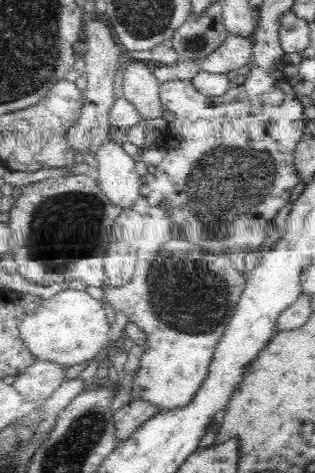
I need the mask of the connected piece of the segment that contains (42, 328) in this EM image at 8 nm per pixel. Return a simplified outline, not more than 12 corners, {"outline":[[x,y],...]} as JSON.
{"outline":[[64,286],[19,332],[36,359],[95,357],[110,325],[102,301]]}

